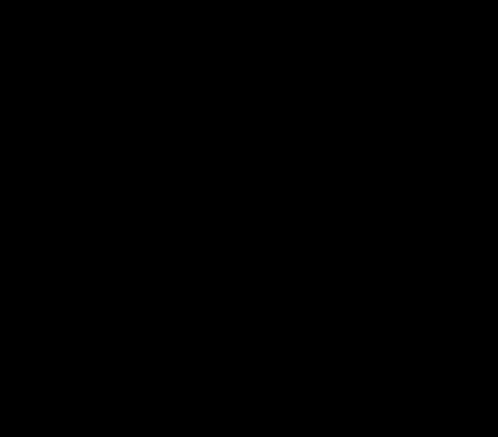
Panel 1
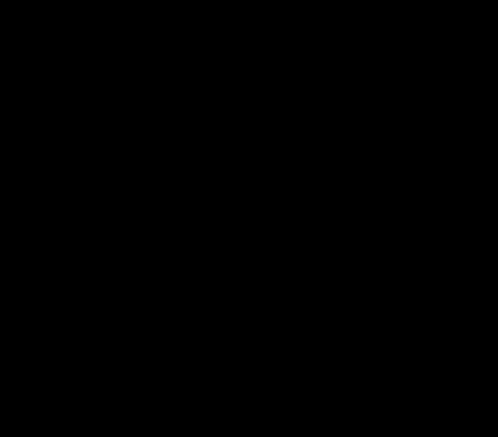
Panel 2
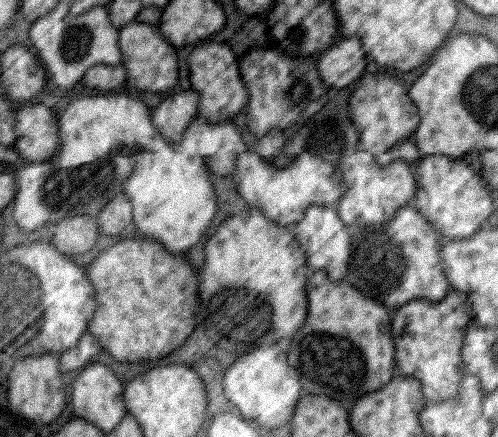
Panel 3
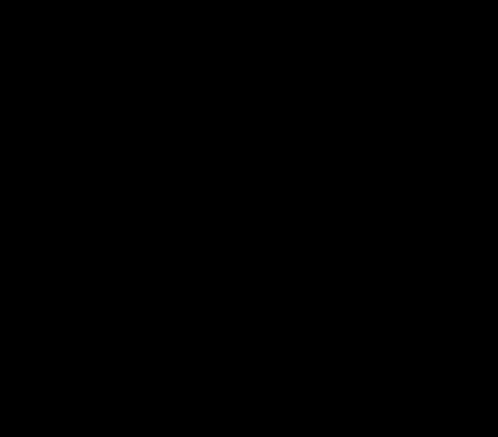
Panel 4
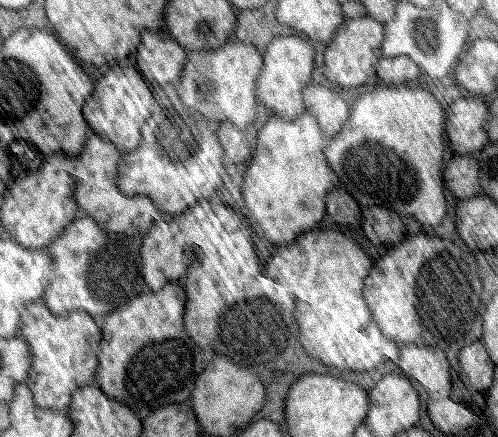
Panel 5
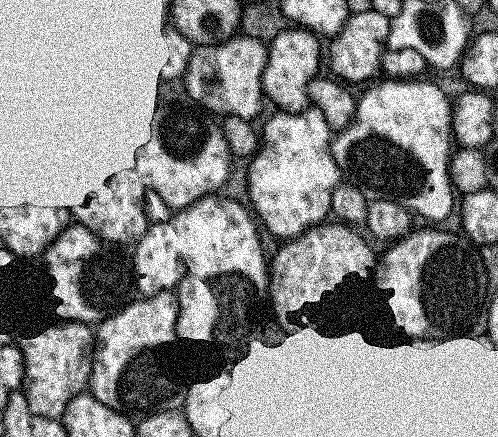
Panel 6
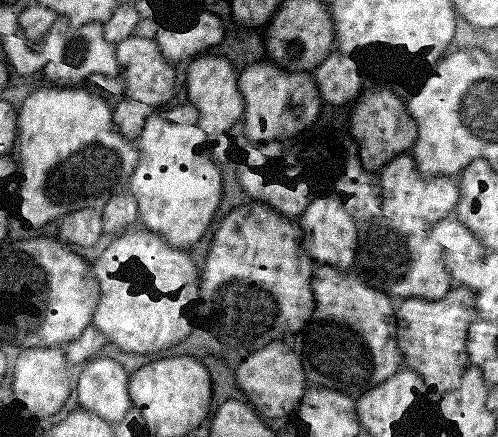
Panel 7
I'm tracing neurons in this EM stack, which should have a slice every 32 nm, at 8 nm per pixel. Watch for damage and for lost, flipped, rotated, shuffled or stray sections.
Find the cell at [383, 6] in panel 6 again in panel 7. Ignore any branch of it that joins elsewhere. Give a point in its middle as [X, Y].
[121, 25]

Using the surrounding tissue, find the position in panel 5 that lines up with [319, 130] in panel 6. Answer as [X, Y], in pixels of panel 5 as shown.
[313, 137]

